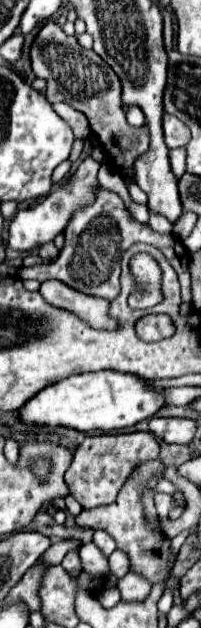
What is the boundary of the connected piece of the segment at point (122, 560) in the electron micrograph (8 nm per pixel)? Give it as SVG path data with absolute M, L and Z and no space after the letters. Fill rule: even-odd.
M115 549L115 551L111 553L111 557L109 557L109 567L111 567L111 573L113 573L117 579L121 579L121 577L129 571L129 557L127 557L123 551Z

